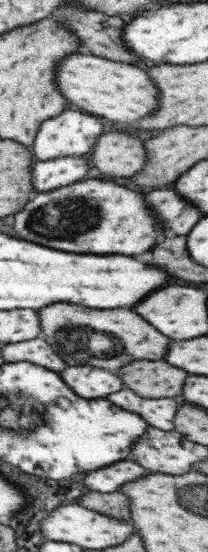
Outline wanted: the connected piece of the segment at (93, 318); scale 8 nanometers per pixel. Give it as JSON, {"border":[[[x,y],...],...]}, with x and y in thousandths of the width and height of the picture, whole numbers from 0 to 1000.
{"border":[[[279,545],[168,563],[188,569],[183,611],[207,612],[298,647],[317,665],[433,661],[553,672],[639,650],[784,650],[822,621],[822,614],[726,596],[726,589],[707,589],[659,567],[611,560],[505,563]]]}

